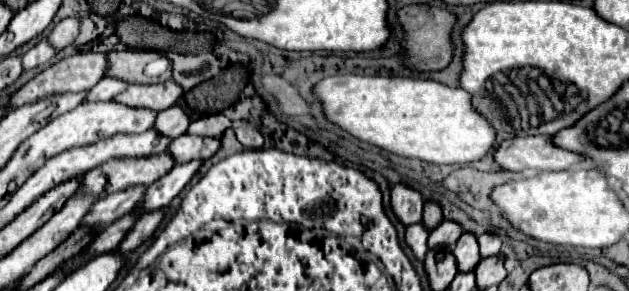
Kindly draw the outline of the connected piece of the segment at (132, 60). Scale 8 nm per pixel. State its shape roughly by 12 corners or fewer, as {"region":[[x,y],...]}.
{"region":[[148,50],[108,54],[108,76],[126,82],[152,84],[172,76],[168,68],[158,78],[148,78],[144,68],[160,54]]}

